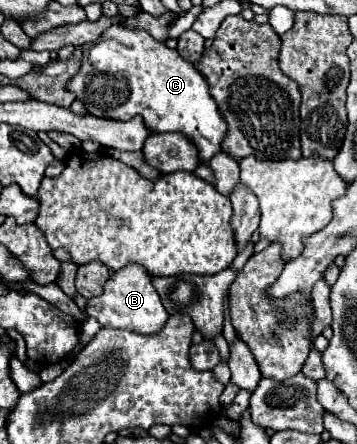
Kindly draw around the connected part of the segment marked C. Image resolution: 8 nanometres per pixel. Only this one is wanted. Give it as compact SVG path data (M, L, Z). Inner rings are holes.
M113 23L109 29L101 33L97 41L85 43L81 67L77 75L65 83L65 89L75 93L75 99L83 101L87 113L99 119L127 121L127 113L137 113L145 119L145 125L153 133L179 131L187 135L197 145L203 163L209 163L209 159L217 151L221 151L221 139L225 137L227 127L225 127L225 119L221 119L219 115L213 97L209 95L209 85L205 83L205 77L195 69L193 63L179 57L175 49L169 49L165 43L153 39L149 33L141 29L127 29L119 23Z

